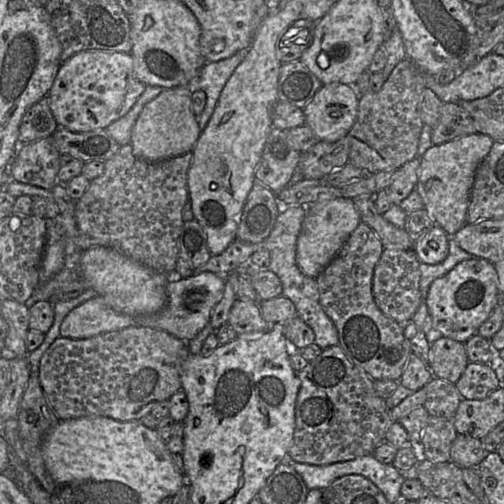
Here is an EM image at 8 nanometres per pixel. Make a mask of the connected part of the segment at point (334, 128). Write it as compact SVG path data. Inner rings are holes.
M324 84L303 108L305 124L321 141L336 142L354 125L358 105L359 97L348 85Z

